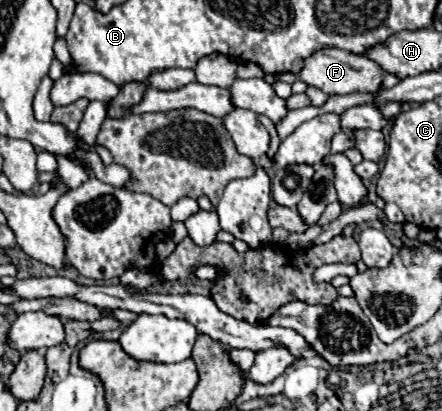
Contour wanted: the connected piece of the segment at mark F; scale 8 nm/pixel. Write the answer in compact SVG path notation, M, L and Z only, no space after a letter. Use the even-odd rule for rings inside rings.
M330 47L330 49L320 49L320 51L316 51L316 55L310 55L308 59L304 59L304 67L296 75L292 75L290 71L284 71L284 75L266 73L264 79L268 83L274 83L276 79L286 81L286 83L304 81L306 85L318 87L326 95L346 95L346 93L354 93L354 91L378 91L378 87L382 83L382 69L380 69L380 65L376 65L374 61L370 61L366 57L348 55L348 51Z

